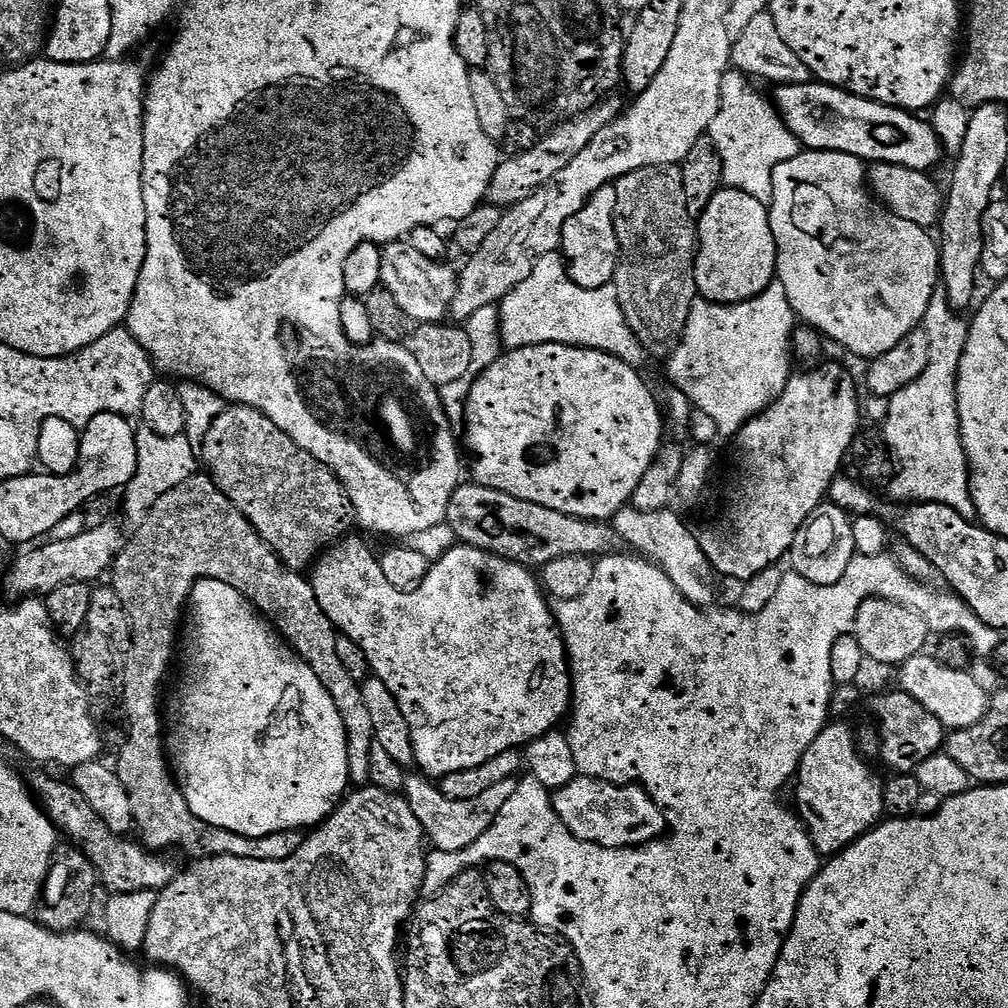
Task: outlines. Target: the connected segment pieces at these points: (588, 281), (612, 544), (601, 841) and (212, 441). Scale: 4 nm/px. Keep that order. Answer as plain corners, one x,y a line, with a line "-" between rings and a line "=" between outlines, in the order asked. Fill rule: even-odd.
615,187
602,188
594,193
585,202
580,210
564,224
564,229
560,231
559,251
566,265
568,277
575,284
583,288
606,288
616,279
616,267
620,264
620,243
614,230
614,206
618,202
618,194
=
475,482
461,483
454,490
446,523
461,543
525,566
543,566
563,556
599,558
615,553
622,544
611,523
558,514
558,510
538,506
538,502
526,502
=
577,775
554,796
558,818
581,844
597,844
610,848
635,848
650,840
659,840
666,832
666,817
639,784
611,784
596,776
=
240,406
236,412
220,416
220,420
216,420
216,428
212,428
207,437
208,463
204,465
207,475
252,523
257,534
276,551
285,566
293,570
307,569
325,549
349,535
348,527
354,524
353,507
338,477
306,450
296,446
262,413

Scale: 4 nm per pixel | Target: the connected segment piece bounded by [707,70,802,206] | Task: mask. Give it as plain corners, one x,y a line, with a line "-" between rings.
729,70
724,73
720,109
707,135
720,155
724,184
742,190
750,194
750,198
758,198
758,202
768,206
774,198
772,171
799,154
802,145
781,120
773,101
763,100
748,84
751,84
749,77
743,72

